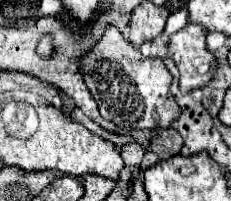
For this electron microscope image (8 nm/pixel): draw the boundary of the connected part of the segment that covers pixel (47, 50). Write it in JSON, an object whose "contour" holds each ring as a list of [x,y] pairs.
{"contour":[[[43,34],[41,36],[41,40],[39,40],[39,44],[37,44],[37,52],[39,52],[39,56],[43,56],[43,58],[51,58],[53,56],[53,40],[51,40],[51,34]]]}

